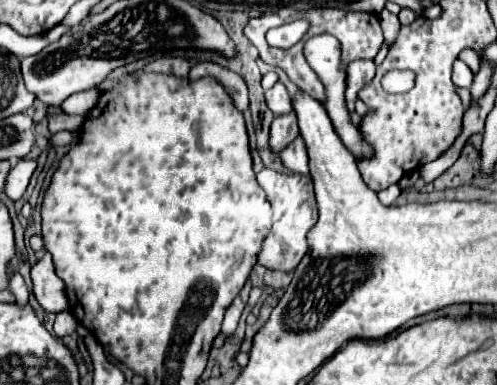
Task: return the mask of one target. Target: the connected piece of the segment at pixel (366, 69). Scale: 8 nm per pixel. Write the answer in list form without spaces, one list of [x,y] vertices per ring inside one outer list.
[[[353,60],[347,66],[347,108],[350,113],[355,111],[357,92],[363,88],[363,84],[369,84],[369,80],[375,76],[375,62],[373,60]]]

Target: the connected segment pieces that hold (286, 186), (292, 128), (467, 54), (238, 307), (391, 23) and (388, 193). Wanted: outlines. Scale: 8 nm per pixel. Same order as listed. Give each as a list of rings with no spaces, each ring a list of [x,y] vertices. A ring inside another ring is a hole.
[[[261,170],[257,174],[257,182],[267,192],[267,198],[273,206],[273,228],[263,242],[263,250],[259,254],[259,264],[267,270],[291,272],[297,268],[301,258],[307,254],[307,232],[317,222],[317,204],[315,192],[311,184],[311,176],[301,174],[279,174],[275,170]]]
[[[295,110],[289,112],[289,114],[283,114],[283,116],[275,116],[275,120],[273,120],[273,124],[271,124],[271,138],[269,138],[271,150],[279,152],[279,150],[285,148],[291,140],[295,140],[297,134],[299,134],[299,128],[297,128]]]
[[[465,49],[459,55],[459,59],[465,62],[467,66],[476,74],[480,69],[480,62],[478,55],[471,49]]]
[[[235,298],[233,300],[233,304],[227,308],[227,312],[225,312],[225,320],[223,320],[223,332],[225,334],[231,334],[235,328],[237,328],[237,322],[239,322],[239,316],[241,316],[241,312],[243,312],[243,302],[241,302],[241,298]]]
[[[383,8],[383,12],[379,14],[381,18],[381,28],[383,28],[383,34],[385,34],[385,42],[391,44],[395,40],[395,36],[399,34],[399,18],[395,14],[391,14],[387,8]]]
[[[393,184],[393,186],[385,188],[385,190],[381,190],[381,192],[377,194],[377,198],[381,200],[381,204],[385,204],[385,206],[391,206],[399,194],[401,194],[399,186],[397,186],[397,184]]]

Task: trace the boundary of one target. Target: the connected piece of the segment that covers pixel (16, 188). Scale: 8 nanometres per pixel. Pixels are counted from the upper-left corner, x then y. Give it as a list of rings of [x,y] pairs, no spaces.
[[[27,158],[19,160],[19,164],[15,168],[11,168],[11,172],[7,176],[7,182],[5,182],[5,194],[11,200],[19,200],[23,196],[35,168],[37,168],[35,160],[27,160]]]

